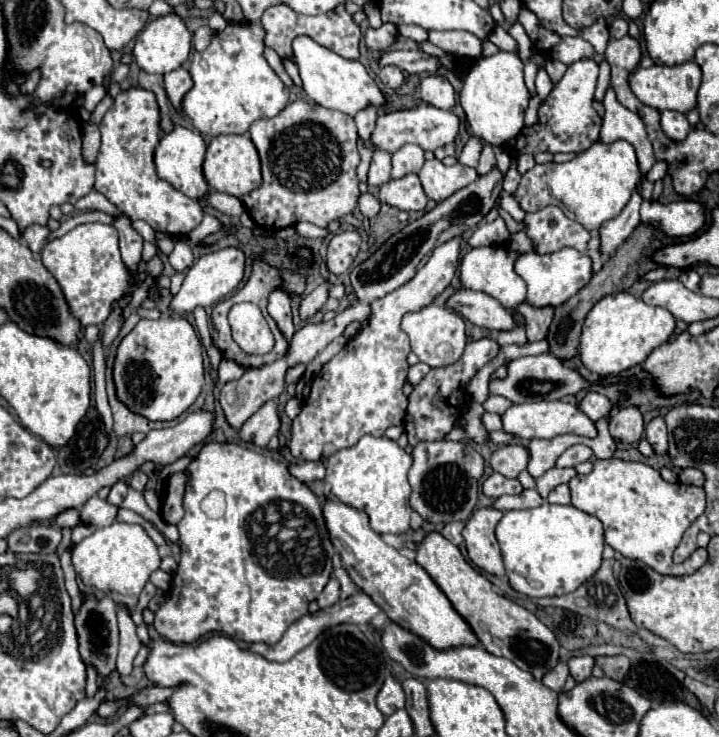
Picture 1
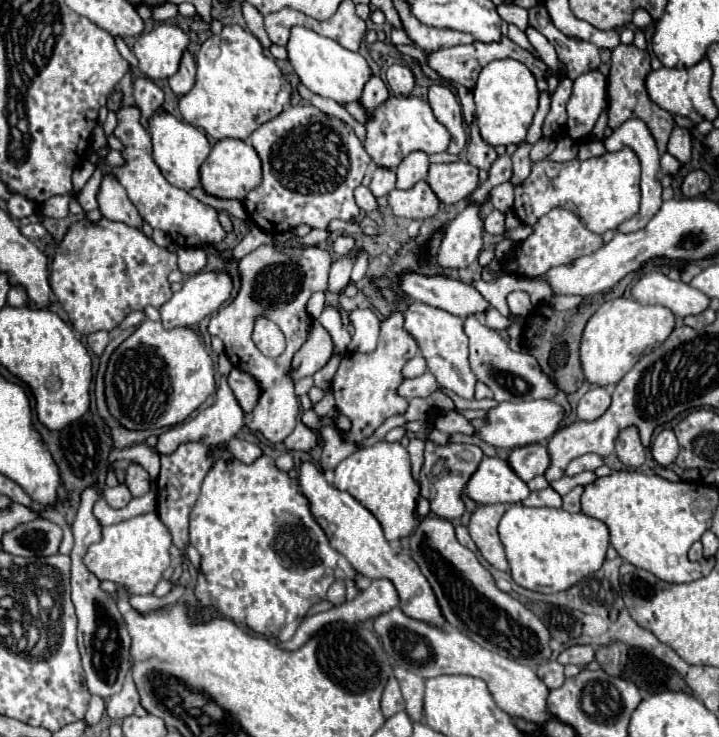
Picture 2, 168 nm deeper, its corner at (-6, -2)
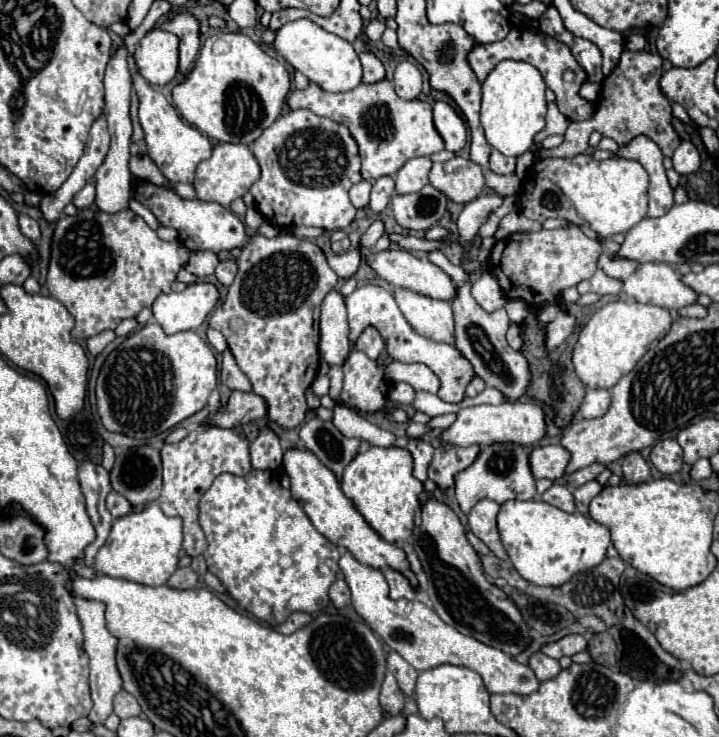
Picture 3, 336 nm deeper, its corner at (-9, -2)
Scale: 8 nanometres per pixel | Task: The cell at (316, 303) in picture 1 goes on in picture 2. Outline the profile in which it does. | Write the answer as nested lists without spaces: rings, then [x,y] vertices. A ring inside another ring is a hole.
[[[349,256],[333,262],[331,272],[329,272],[329,292],[343,292],[343,288],[349,284],[353,262],[355,260]]]

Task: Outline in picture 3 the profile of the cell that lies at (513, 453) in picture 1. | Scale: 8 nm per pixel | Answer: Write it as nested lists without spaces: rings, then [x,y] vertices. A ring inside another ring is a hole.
[[[538,446],[530,452],[530,466],[534,478],[558,480],[570,462],[570,452],[564,446]]]

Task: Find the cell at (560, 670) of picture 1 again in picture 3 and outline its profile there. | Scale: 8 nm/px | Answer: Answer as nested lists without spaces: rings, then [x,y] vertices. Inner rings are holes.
[[[534,652],[530,658],[528,658],[528,666],[534,670],[536,678],[538,680],[548,680],[548,678],[554,678],[562,668],[558,664],[558,660],[542,654],[542,652]]]

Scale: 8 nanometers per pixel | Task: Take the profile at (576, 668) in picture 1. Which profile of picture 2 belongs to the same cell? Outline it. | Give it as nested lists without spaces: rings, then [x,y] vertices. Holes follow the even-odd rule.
[[[571,646],[557,658],[561,664],[575,664],[579,668],[587,668],[589,662],[595,660],[595,650],[591,646]]]

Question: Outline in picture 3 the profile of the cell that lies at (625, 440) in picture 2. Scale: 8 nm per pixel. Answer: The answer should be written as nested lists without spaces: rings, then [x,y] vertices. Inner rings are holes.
[[[632,452],[624,458],[622,472],[624,472],[626,484],[642,484],[650,478],[650,466],[646,464],[646,460],[638,452]]]

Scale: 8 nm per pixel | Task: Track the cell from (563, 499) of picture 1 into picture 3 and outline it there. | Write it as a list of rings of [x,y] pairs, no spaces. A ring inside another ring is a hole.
[[[596,480],[594,482],[586,482],[584,486],[580,486],[580,488],[576,488],[574,490],[574,498],[576,498],[576,508],[578,508],[578,512],[580,514],[584,514],[584,516],[588,516],[588,504],[592,502],[592,498],[594,496],[598,496],[600,492],[602,492],[602,484],[598,484]]]

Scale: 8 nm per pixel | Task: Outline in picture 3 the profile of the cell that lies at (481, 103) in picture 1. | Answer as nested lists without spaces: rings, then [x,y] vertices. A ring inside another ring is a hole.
[[[502,60],[482,84],[482,110],[480,122],[486,132],[486,140],[492,148],[506,156],[520,156],[534,146],[534,136],[544,130],[546,122],[546,84],[542,74],[528,62]]]

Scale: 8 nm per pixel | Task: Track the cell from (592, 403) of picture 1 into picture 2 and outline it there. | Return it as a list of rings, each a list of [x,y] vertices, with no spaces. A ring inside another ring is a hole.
[[[593,386],[581,400],[577,406],[577,416],[579,420],[597,420],[599,416],[605,414],[605,410],[611,404],[611,394],[607,388],[601,386]]]

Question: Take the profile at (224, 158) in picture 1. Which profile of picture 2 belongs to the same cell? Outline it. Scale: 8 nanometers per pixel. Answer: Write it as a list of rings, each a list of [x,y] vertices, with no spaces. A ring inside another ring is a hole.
[[[223,138],[213,148],[209,158],[201,166],[201,186],[207,194],[217,198],[237,198],[243,200],[261,182],[261,160],[255,148],[245,140]]]

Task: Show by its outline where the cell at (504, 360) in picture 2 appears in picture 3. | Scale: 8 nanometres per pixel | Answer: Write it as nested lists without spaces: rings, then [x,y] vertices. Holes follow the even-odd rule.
[[[476,274],[468,276],[468,280],[456,288],[456,296],[452,298],[456,348],[472,362],[476,374],[488,386],[498,388],[510,400],[520,400],[524,396],[526,388],[528,388],[528,382],[530,382],[530,372],[528,372],[526,358],[506,344],[506,330],[510,326],[510,318],[508,318],[506,310],[500,308],[500,310],[494,310],[494,312],[486,312],[472,298],[470,288],[472,288],[472,282],[476,278],[478,278]]]

